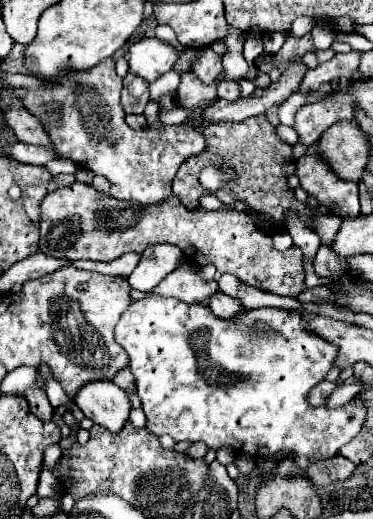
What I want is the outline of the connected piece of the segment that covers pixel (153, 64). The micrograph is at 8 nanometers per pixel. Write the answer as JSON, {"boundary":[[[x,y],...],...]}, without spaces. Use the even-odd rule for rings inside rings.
{"boundary":[[[143,37],[129,47],[129,73],[153,83],[173,69],[177,51],[157,37]]]}

